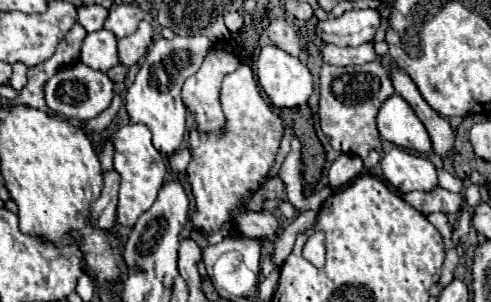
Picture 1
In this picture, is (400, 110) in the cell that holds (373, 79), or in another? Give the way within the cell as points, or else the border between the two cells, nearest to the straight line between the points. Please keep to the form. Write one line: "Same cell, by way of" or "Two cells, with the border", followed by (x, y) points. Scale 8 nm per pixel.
Two cells, with the border (383, 142), (377, 128), (376, 117), (382, 103), (395, 92)

